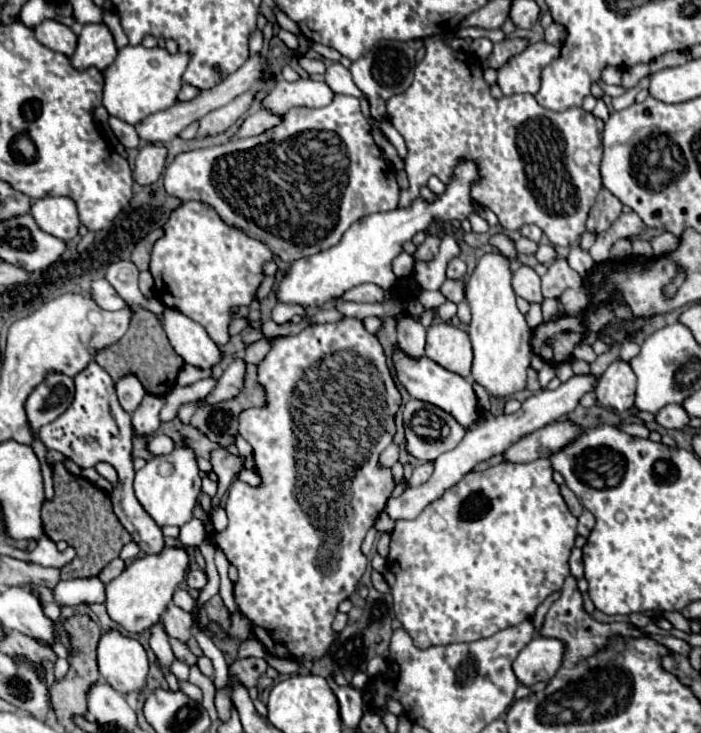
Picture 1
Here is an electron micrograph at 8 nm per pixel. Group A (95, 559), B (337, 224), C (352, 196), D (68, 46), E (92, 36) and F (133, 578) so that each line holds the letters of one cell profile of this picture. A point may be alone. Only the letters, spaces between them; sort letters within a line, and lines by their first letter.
A
B C
D
E
F

